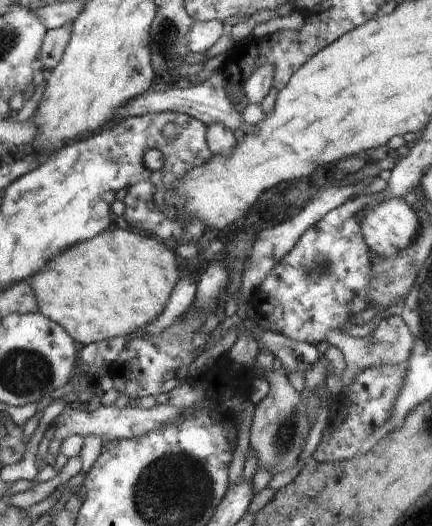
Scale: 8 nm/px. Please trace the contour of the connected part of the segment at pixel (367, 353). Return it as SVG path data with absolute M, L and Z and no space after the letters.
M395 313L387 314L380 321L377 332L364 337L350 336L347 333L339 331L328 331L326 340L336 347L337 350L342 351L346 368L342 373L342 387L343 391L348 387L348 383L364 369L368 367L380 367L380 365L399 365L407 362L410 359L410 351L414 345L414 337L410 327L404 323L404 319Z

